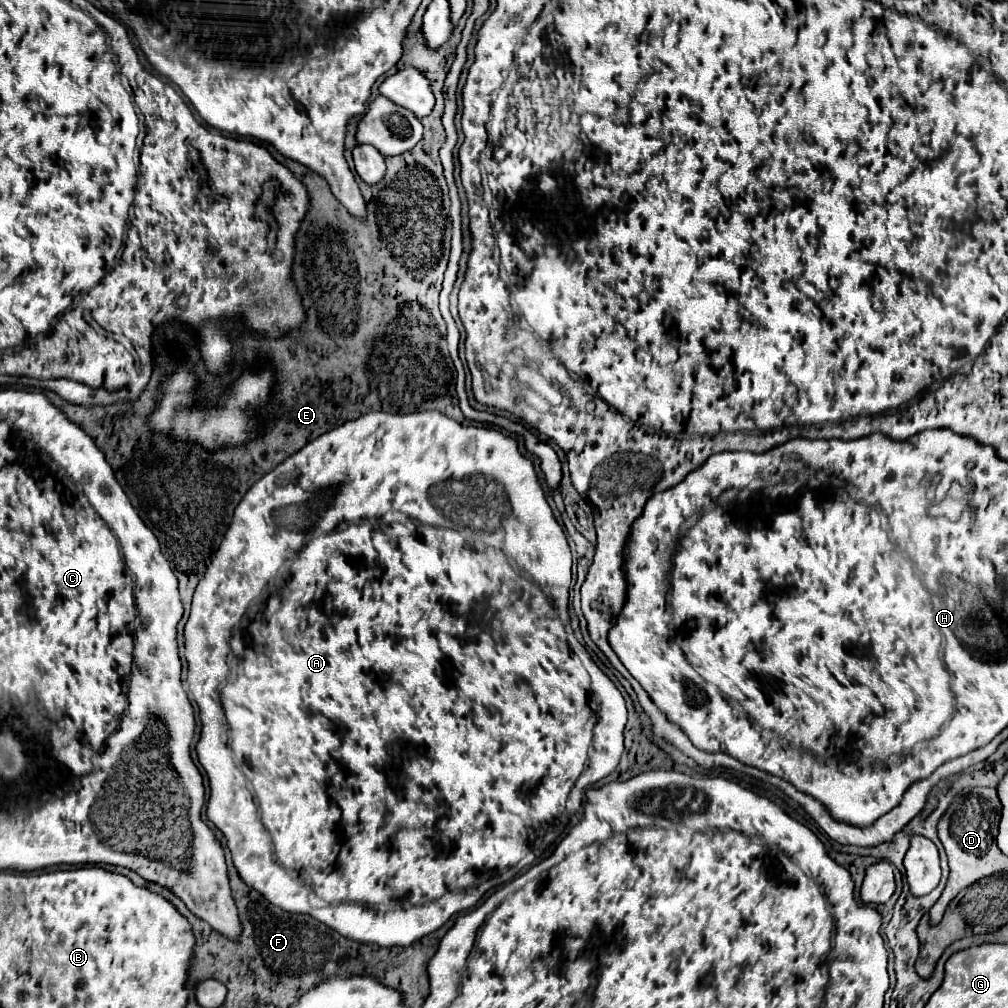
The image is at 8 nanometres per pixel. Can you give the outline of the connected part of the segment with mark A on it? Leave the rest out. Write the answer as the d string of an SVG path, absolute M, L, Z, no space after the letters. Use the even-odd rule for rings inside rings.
M426 410L426 412L412 412L412 414L386 414L386 412L370 412L370 414L366 414L366 416L360 416L360 418L358 418L358 420L350 420L350 422L346 422L346 424L342 424L342 426L338 426L338 428L334 428L334 430L330 430L330 432L326 432L326 434L322 434L322 436L318 436L318 440L312 440L312 442L310 442L310 444L306 444L306 446L304 446L304 448L302 448L302 450L298 450L298 452L296 452L296 454L294 454L294 456L290 456L290 458L286 458L286 460L284 460L284 462L282 462L282 464L280 464L280 466L278 466L278 468L274 468L274 470L272 470L272 472L268 472L268 474L266 474L266 476L264 476L264 478L262 478L262 480L258 480L258 482L256 482L256 484L254 484L254 488L250 488L250 492L246 492L246 496L244 496L244 498L242 498L242 500L240 500L240 504L238 504L238 508L236 508L236 512L234 512L234 518L232 518L232 524L230 524L230 528L228 528L228 530L226 530L226 536L224 536L224 540L222 540L222 544L220 544L220 548L218 548L218 552L216 552L216 556L214 556L214 558L212 558L212 562L210 562L210 566L208 566L208 570L206 570L206 574L204 574L204 576L202 576L202 580L200 580L200 582L198 582L198 588L196 588L196 592L194 592L194 600L192 600L192 612L190 612L190 618L188 618L188 622L186 622L186 626L184 626L184 638L186 638L186 662L188 662L188 674L186 674L186 684L188 684L188 692L192 692L192 698L194 698L194 702L196 702L196 704L198 704L198 710L200 710L200 722L202 722L202 732L200 732L200 740L198 740L198 744L196 744L196 754L198 754L198 760L200 760L200 764L202 764L202 768L204 768L204 770L206 770L206 774L208 774L208 780L210 780L210 800L208 800L208 810L206 810L206 816L208 816L208 820L210 820L210 822L214 822L214 824L216 824L216 826L218 826L218 828L220 828L220 830L222 830L222 834L224 834L224 836L226 836L226 842L228 842L228 848L230 848L230 852L232 852L232 862L234 862L234 866L236 866L236 870L238 870L238 874L240 874L240 878L242 878L242 880L244 880L244 882L246 882L246 884L248 884L248 886L250 886L250 888L254 888L254 890L258 890L258 892L260 892L260 894L262 894L262 896L264 896L264 898L266 898L266 900L268 900L268 902L272 902L272 904L276 904L276 906L278 906L278 908L282 908L282 910L292 910L292 912L294 912L294 914L310 914L310 916L314 916L314 918L316 918L316 920L320 920L320 922L324 922L324 924L328 924L328 926L330 926L330 928L332 928L332 930L336 930L336 932L338 932L338 934L342 934L342 936L344 936L344 938L350 938L350 940L356 940L356 942L364 942L364 944L378 944L378 946L384 946L384 948L390 948L390 946L410 946L410 944L412 944L412 942L414 942L414 940L420 940L420 938L422 938L422 936L426 936L426 934L430 934L430 932L434 932L434 930L438 930L438 928L440 928L440 926L442 926L442 924L446 924L446 922L448 922L448 918L450 918L450 916L452 916L452 914L458 914L458 912L462 912L462 910L468 910L468 908L472 908L472 906L474 906L474 904L476 904L476 902L478 902L478 900L480 900L480 898L482 898L482 896L484 896L484 894L486 894L486 892L482 892L482 888L480 888L480 886L484 886L484 884L482 884L482 882L484 882L484 880L488 880L488 878L492 878L492 876L498 876L498 874L502 874L502 872L504 872L504 870L508 870L508 868L510 868L510 870L508 870L508 872L504 872L504 874L502 874L502 884L506 884L506 882L510 882L510 880L512 880L512 878L516 878L516 876L518 876L518 874L520 874L520 872L522 872L522 870L524 870L524 868L526 868L526 866L530 866L530 864L532 864L532 862L534 862L534 860L538 860L538 858L542 858L542 854L544 854L544 852L546 852L546 850L548 850L548 848L550 848L550 846L552 846L552 844L554 844L554 842L556 842L556 838L559 838L559 836L560 836L560 835L561 835L561 834L562 834L562 833L563 833L563 831L564 831L564 830L565 830L565 828L566 828L566 826L567 826L567 825L564 825L564 824L568 824L568 823L569 823L569 821L570 821L570 817L569 817L569 816L571 816L571 815L573 815L573 814L575 814L575 813L576 813L576 812L578 812L578 811L579 811L579 810L580 810L580 809L581 809L581 808L582 808L582 804L583 804L583 800L584 800L584 796L585 796L585 793L584 793L584 792L585 792L585 791L586 791L586 789L587 789L587 788L589 788L589 787L590 787L590 784L596 784L596 782L598 782L598 780L602 780L602 778L604 778L604 776L608 776L608 774L612 774L612 772L614 772L614 770L616 770L616 766L618 766L618 762L620 762L620 756L622 756L622 752L624 752L624 726L626 726L626 718L628 718L628 712L626 712L626 704L624 704L624 698L622 698L622 694L620 694L620 692L618 692L618 688L616 688L616 686L614 686L614 682L612 682L612 680L610 680L610 678L608 678L608 676L606 676L606 674L604 674L604 672L602 672L602 670L600 670L600 668L598 668L598 666L596 666L596 664L594 664L594 662L592 662L592 658L590 658L590 656L588 656L588 652L586 652L586 650L585 650L585 648L584 648L584 647L583 647L583 646L582 646L582 645L581 645L581 644L580 644L580 643L579 643L579 642L578 642L578 641L577 641L577 639L576 639L576 638L575 638L575 635L574 635L574 632L573 632L573 630L572 630L572 628L571 628L571 624L570 624L570 615L569 615L569 608L570 608L570 601L569 601L569 590L570 590L570 586L571 586L571 582L572 582L572 572L571 572L571 568L572 568L572 554L571 554L571 550L570 550L570 547L569 547L569 544L568 544L568 542L567 542L567 539L566 539L566 537L565 537L565 536L566 536L566 534L565 534L565 533L564 533L564 530L563 530L563 527L561 527L561 526L560 526L560 524L558 524L558 522L556 522L556 520L554 520L554 514L552 514L552 508L550 508L550 506L548 506L548 502L546 502L546 496L544 496L544 490L542 490L542 486L540 486L540 482L538 482L538 476L536 476L536 472L534 472L534 466L532 466L532 462L530 462L530 460L528 460L528 458L524 458L524 456L522 456L522 454L520 454L520 452L518 452L518 444L516 444L516 440L515 440L515 439L514 439L514 438L512 438L512 437L510 437L510 436L507 436L507 435L505 435L505 434L502 434L502 432L498 432L498 430L490 430L490 428L480 428L480 426L462 426L462 424L458 424L458 422L456 422L456 420L452 420L452 418L448 418L448 416L444 416L444 414L440 414L440 412L436 412L436 410ZM370 496L378 496L378 502L372 502L372 504L370 504ZM390 510L398 510L398 512L404 512L404 514L406 514L406 516L408 516L408 518L416 518L416 520L408 520L408 522L392 522L392 524L388 524L388 522L382 522L382 520L368 520L368 518L380 518L380 516L384 516L384 514L386 514L386 512L390 512ZM270 584L276 584L276 587L278 587L278 588L282 588L282 587L281 587L281 586L284 586L284 588L282 588L282 590L280 590L280 592L278 592L278 594L272 594L272 596L268 596L268 598L264 598L264 592L266 592L266 588L268 588L268 586L270 586ZM262 598L264 598L264 604L260 604L260 608L262 608L262 612L260 612L260 620L258 620L258 626L256 626L256 628L258 628L258 630L256 630L256 632L254 632L254 636L250 636L250 640L246 640L246 644L234 644L234 636L236 636L236 634L238 634L238 632L240 632L240 626L242 626L242 625L241 625L241 624L242 624L242 622L243 622L243 621L244 621L244 620L245 620L245 619L244 619L244 618L243 618L243 616L244 616L244 615L245 615L245 614L246 614L246 608L248 608L248 607L249 607L249 605L251 605L251 604L254 604L254 602L256 602L256 600L262 600Z

